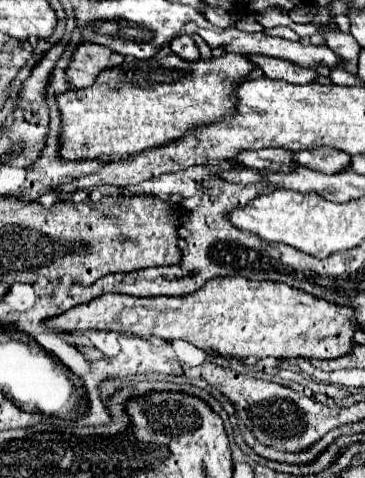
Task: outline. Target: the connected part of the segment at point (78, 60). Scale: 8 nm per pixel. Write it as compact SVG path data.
M83 42L71 60L71 66L67 70L67 80L71 82L73 88L87 88L95 82L95 78L101 72L119 66L123 60L125 56L101 44Z

